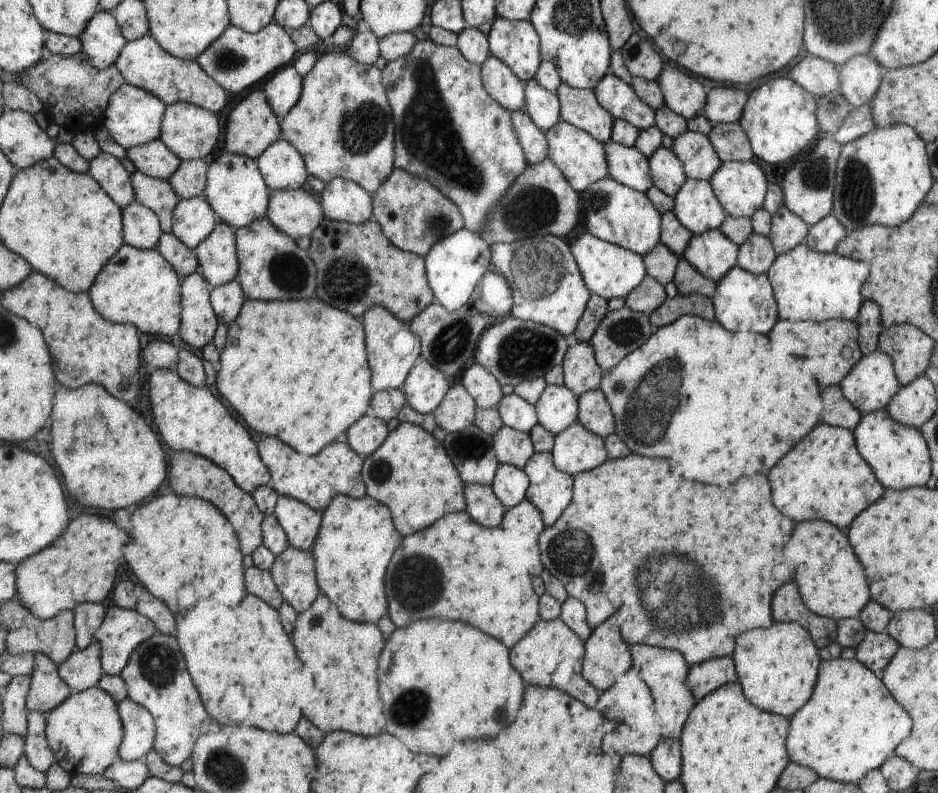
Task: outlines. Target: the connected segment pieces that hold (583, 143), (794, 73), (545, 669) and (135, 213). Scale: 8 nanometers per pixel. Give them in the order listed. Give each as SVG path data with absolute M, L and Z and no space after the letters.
M560 120L552 129L545 131L545 134L548 136L549 157L561 169L570 186L579 194L593 182L609 176L608 155L605 154L605 145L589 132Z
M806 55L798 62L788 72L788 78L816 98L832 91L839 92L837 65L812 55Z
M560 617L554 620L541 620L533 626L530 632L510 648L510 658L514 658L514 666L522 670L526 682L534 686L546 686L573 695L586 706L596 706L601 698L601 692L582 674L581 668L585 658L585 641Z
M136 200L124 207L125 244L139 249L154 249L164 233L161 221L152 209Z

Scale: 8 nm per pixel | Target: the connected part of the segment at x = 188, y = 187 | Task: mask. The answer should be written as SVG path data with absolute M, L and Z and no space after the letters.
M205 159L182 161L173 176L167 180L180 200L203 195L208 162Z

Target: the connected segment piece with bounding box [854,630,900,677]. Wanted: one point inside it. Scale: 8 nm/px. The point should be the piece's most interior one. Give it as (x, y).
(876, 649)

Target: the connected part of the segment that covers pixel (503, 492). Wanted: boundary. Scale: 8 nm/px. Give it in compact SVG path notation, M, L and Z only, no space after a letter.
M500 463L500 468L489 485L493 487L494 494L509 509L526 499L529 475L517 466Z

